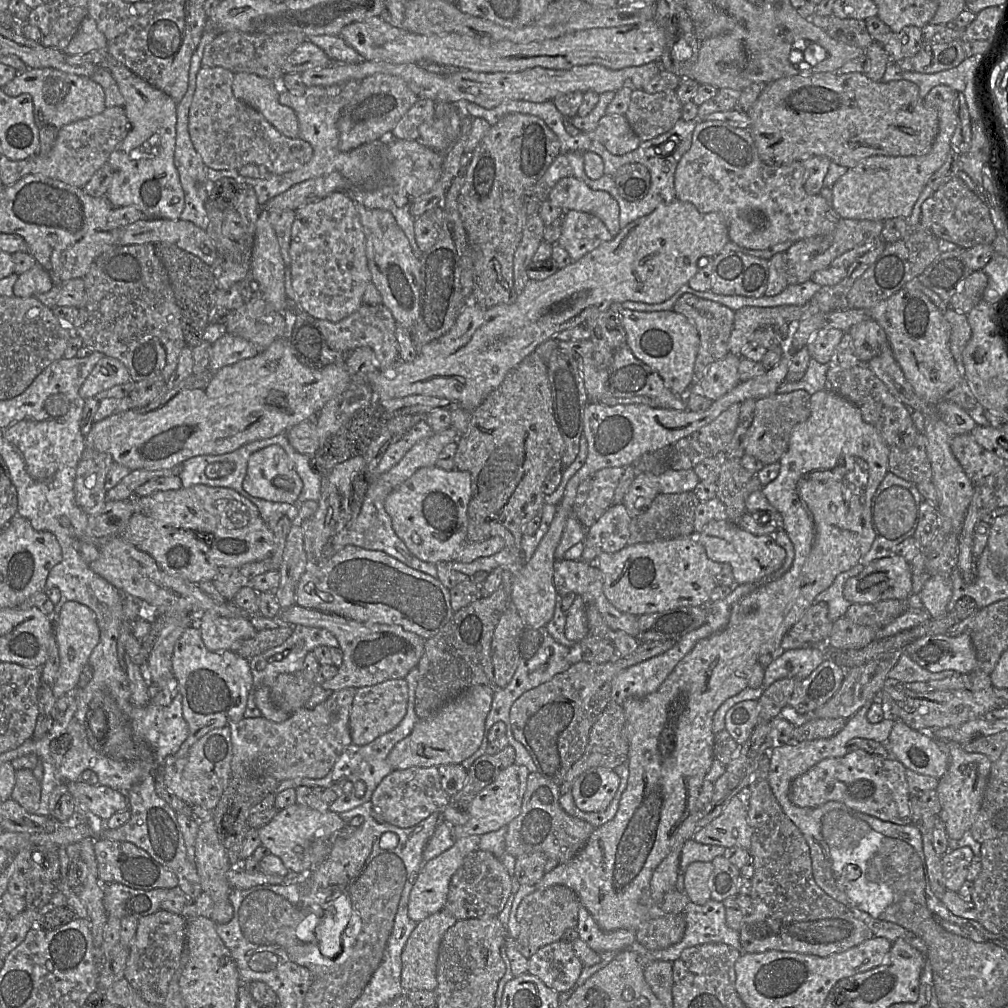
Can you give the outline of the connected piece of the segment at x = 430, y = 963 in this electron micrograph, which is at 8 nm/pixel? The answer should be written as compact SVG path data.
M445 909L419 922L410 935L402 953L401 985L404 992L432 991L437 987L436 966L445 933L458 920Z

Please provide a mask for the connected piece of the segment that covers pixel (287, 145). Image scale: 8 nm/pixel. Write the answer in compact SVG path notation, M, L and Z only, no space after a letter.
M202 67L196 77L196 88L189 109L189 134L203 163L214 170L238 170L246 164L264 166L271 174L283 174L308 163L313 147L300 138L286 137L248 104L237 99L232 91L234 74L222 67Z

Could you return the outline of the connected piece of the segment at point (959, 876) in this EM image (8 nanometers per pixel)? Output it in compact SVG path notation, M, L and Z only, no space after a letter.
M969 846L949 850L942 856L942 870L946 889L958 892L966 881L968 869L974 856Z

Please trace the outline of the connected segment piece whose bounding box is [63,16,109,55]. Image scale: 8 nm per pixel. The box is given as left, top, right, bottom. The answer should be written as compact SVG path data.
M87 16L63 52L66 55L84 55L90 51L106 51L108 43L104 34L98 30L95 20Z

